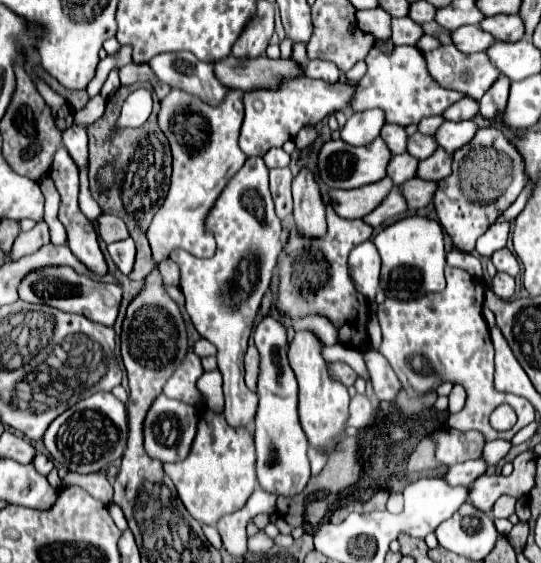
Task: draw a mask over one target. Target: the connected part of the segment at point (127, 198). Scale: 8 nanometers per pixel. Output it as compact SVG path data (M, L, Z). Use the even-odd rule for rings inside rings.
M120 86L116 90L114 98L108 98L104 116L90 126L90 132L88 132L88 176L90 176L90 192L92 192L94 198L98 198L98 204L102 208L102 212L120 216L126 222L132 240L136 242L136 262L134 262L134 268L128 274L128 278L130 280L144 280L152 272L154 260L152 260L152 254L150 254L148 240L142 234L142 230L146 230L150 226L156 210L162 206L162 200L164 200L164 192L162 192L162 188L158 188L160 182L150 182L146 172L150 168L148 164L158 164L160 170L170 168L172 156L170 156L170 148L162 146L162 144L166 144L166 136L162 134L162 130L158 128L158 122L156 122L156 114L158 114L158 108L160 108L158 98L154 100L154 110L152 110L146 124L142 124L140 128L120 128L120 130L116 130L116 122L118 122L118 116L120 116L120 106L126 100L126 96L130 94L128 90L130 90L130 86ZM110 158L122 158L122 178L118 178L118 186L114 186L114 190L108 190L106 194L100 194L102 190L98 190L96 172L102 164L110 162Z

